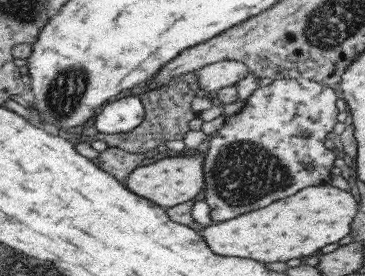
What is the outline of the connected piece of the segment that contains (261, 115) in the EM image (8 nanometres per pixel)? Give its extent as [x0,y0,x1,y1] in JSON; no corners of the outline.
[204,77,338,225]

